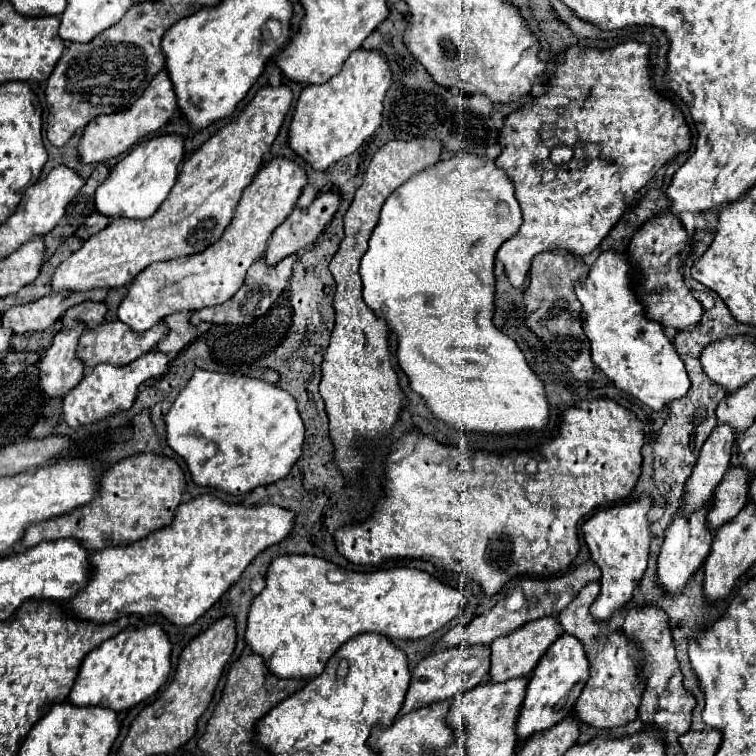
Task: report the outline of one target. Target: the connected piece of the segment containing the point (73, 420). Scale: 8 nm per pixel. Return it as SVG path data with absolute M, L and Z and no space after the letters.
M150 350L148 354L140 356L136 362L130 362L126 366L112 366L112 364L94 366L94 370L90 370L88 376L84 376L82 382L64 396L62 414L64 414L66 424L68 426L92 424L96 420L108 418L110 414L116 414L118 410L128 410L136 398L136 388L140 386L140 382L166 374L168 366L170 366L168 354L158 352L158 350Z

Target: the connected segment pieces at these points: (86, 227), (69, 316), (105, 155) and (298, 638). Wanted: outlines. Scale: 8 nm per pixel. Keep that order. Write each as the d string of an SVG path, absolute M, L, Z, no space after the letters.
M92 212L92 214L84 220L84 224L76 230L76 236L80 236L82 240L88 240L92 234L100 232L108 222L110 222L108 216L100 214L100 212Z
M86 300L86 302L76 304L70 310L66 310L66 314L62 316L62 322L64 322L64 328L74 326L76 322L84 322L88 328L94 328L104 322L106 312L108 312L108 306L104 302Z
M166 70L158 72L150 86L144 90L144 94L134 102L134 106L130 106L128 110L122 112L114 112L114 114L102 114L98 118L94 118L94 122L90 122L82 134L78 152L80 158L84 162L106 162L112 156L118 156L122 152L126 152L128 148L132 148L140 138L144 138L150 132L156 132L160 126L164 126L164 122L176 112L178 108L178 98L172 86L172 80L168 76Z
M278 556L268 566L266 588L252 600L246 622L246 646L260 654L266 668L276 678L314 678L322 674L326 660L350 638L374 632L390 640L424 638L446 622L456 618L464 608L464 596L416 568L390 568L376 572L345 572L332 562L316 556Z

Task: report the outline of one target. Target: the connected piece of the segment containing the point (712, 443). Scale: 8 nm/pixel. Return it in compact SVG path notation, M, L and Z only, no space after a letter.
M730 426L714 428L714 434L710 434L706 446L702 446L692 476L686 480L686 486L682 490L680 508L678 508L680 516L690 516L706 502L710 502L714 488L728 470L734 438L736 434L730 432Z

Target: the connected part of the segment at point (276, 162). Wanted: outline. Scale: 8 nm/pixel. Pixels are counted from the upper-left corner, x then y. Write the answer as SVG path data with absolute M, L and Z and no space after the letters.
M276 156L266 162L254 176L252 184L244 190L228 230L218 242L204 252L182 256L166 262L154 262L132 282L126 298L118 306L118 318L132 330L144 332L172 312L200 310L230 300L232 294L244 284L248 268L266 252L268 238L276 226L296 208L296 200L306 186L306 170L286 156Z

